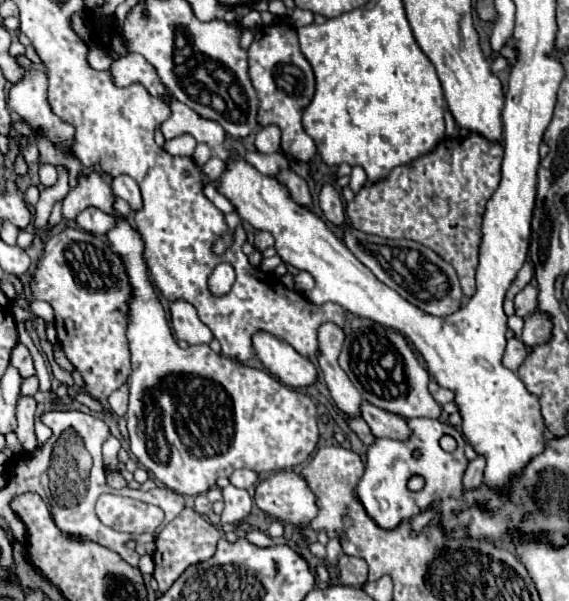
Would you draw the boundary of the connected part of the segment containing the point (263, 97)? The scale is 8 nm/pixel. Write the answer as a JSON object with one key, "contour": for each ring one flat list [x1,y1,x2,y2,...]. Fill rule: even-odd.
{"contour":[[291,23,263,25,255,31,253,43,249,47,249,77,259,97,257,125,277,125,281,129,281,151,295,161,311,163,317,153,315,141,305,133,301,125,301,115,311,103,315,93,315,79,309,61,299,51,297,29]]}

